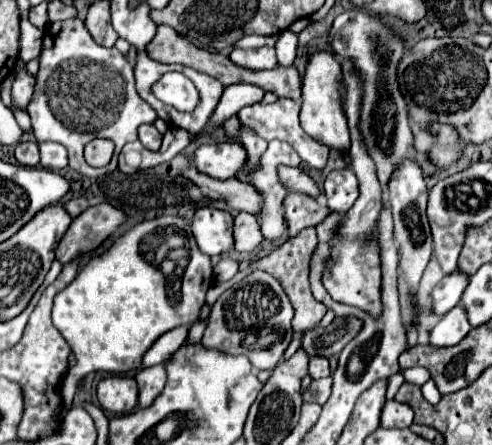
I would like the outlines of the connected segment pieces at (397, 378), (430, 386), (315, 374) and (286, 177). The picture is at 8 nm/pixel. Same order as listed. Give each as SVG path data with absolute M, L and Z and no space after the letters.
M401 371L395 373L395 375L391 375L391 377L387 379L387 397L389 397L389 399L395 397L395 393L397 393L397 389L401 387L403 381L405 381L405 379L403 379L403 373L401 373Z
M429 379L423 387L421 387L421 391L423 391L423 397L429 401L429 403L439 403L439 399L441 399L441 393L437 391L437 385L435 385L435 381L433 379Z
M311 357L311 361L309 361L309 375L311 375L311 379L321 379L321 377L331 375L329 359L325 359L325 357Z
M279 166L278 175L287 193L303 192L316 198L323 192L313 179L300 168Z

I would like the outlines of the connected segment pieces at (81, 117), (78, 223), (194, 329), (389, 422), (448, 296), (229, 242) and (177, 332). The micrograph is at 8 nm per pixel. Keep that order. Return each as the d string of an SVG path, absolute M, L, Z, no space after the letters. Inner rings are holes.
M67 19L49 23L43 35L43 49L39 55L39 73L33 99L27 107L33 135L41 141L61 143L69 151L69 167L87 177L101 177L117 167L121 147L137 139L137 127L153 123L157 113L135 91L133 67L115 47L101 47L93 41L81 19ZM95 139L109 139L115 145L109 165L95 169L83 159L83 147Z
M109 203L85 209L85 213L71 221L65 237L55 249L55 257L61 263L69 263L79 253L87 253L99 247L103 239L107 239L123 221L125 215Z
M208 319L193 323L187 338L189 343L193 344L201 341L203 333L206 329L207 323L208 323Z
M385 401L381 411L381 427L383 429L405 429L413 423L413 411L405 403Z
M459 269L455 273L445 275L431 293L431 297L433 297L433 305L431 305L433 313L443 315L443 313L451 311L461 301L461 293L465 291L465 285L469 283L469 277L471 275L461 273Z
M201 207L195 211L191 223L195 241L205 255L223 255L233 251L233 217L215 207Z
M183 325L183 327L175 327L175 329L167 331L167 333L163 333L163 335L151 345L151 349L143 355L141 367L151 367L151 365L157 365L157 363L165 363L167 357L171 357L171 355L181 347L179 343L183 343L183 339L185 339L189 327L191 327L191 325Z

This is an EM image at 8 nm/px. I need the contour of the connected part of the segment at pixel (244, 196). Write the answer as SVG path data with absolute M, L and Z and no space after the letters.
M193 167L185 169L183 175L187 179L191 179L195 185L199 185L201 191L203 191L203 195L207 195L211 199L223 199L233 209L247 211L251 215L261 213L261 201L265 197L261 197L257 193L257 189L253 189L249 183L241 183L235 177L227 179L227 181L217 181L213 177L205 177L203 173L197 173Z

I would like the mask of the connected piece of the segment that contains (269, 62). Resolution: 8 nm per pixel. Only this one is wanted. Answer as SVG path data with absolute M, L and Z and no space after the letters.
M259 47L259 49L233 49L229 59L235 65L247 69L273 69L277 67L277 57L274 47Z

